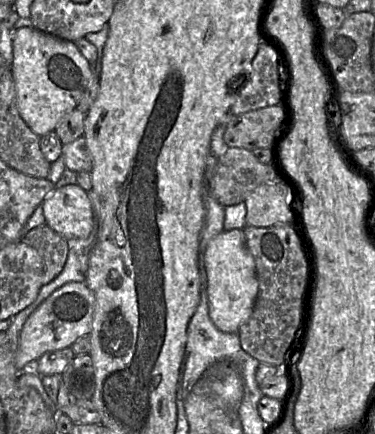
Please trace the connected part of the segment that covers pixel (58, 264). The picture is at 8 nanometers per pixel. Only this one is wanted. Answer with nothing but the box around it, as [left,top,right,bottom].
[21,224,69,286]

